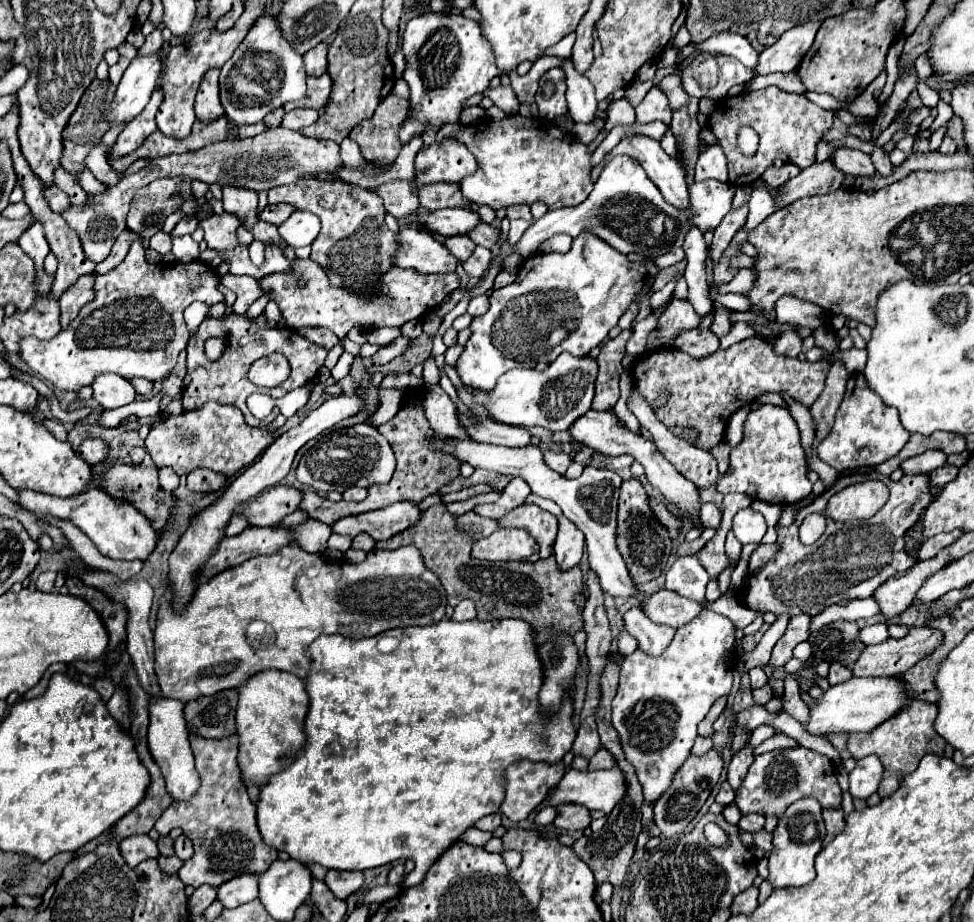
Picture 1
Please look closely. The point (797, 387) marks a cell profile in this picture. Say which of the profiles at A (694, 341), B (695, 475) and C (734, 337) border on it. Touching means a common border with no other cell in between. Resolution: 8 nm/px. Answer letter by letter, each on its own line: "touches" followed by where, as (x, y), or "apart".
A: touches (691, 354)
B: touches (660, 420)
C: touches (739, 342)

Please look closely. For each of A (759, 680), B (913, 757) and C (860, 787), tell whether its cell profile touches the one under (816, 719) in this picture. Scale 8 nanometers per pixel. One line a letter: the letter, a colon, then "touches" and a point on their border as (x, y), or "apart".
A: apart
B: touches (883, 721)
C: apart

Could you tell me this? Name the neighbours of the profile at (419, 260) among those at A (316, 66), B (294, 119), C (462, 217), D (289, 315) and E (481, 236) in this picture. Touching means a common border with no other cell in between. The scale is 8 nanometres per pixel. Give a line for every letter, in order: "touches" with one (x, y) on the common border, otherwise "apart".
A: apart
B: apart
C: touches (425, 230)
D: touches (423, 272)
E: apart

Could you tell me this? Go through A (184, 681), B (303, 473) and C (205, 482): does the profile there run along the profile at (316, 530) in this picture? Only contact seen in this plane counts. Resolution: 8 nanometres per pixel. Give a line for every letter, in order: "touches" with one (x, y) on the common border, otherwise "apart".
A: touches (309, 551)
B: apart
C: apart

